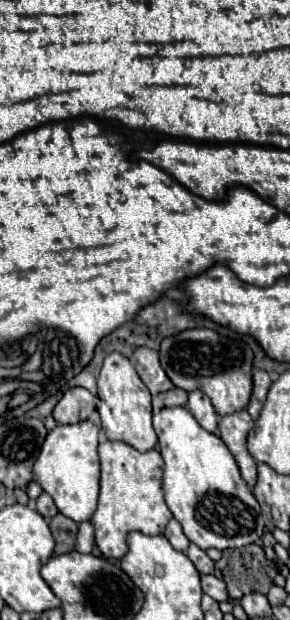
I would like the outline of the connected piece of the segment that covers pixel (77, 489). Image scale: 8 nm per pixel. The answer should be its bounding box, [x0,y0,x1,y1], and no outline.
[35,421,99,523]

